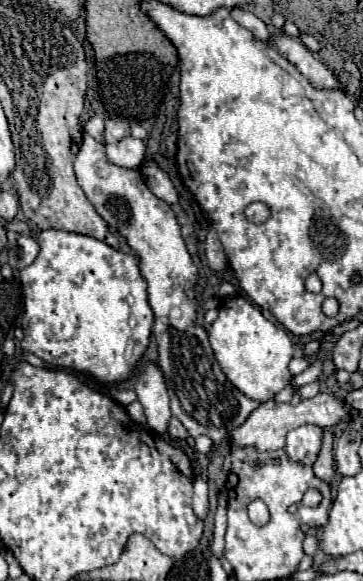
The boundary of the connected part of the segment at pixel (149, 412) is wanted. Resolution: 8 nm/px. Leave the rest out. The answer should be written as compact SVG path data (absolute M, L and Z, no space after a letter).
M147 364L145 372L135 382L135 392L145 408L147 426L157 434L167 432L171 408L169 408L167 388L163 386L163 374L159 374L157 364Z

